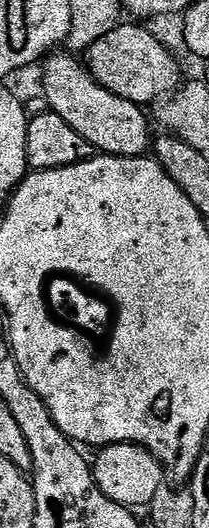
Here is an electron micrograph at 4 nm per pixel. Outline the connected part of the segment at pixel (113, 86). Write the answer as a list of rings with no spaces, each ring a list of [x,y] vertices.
[[[121,23],[102,36],[86,52],[86,68],[99,85],[114,95],[141,107],[151,101],[160,103],[172,95],[182,84],[182,65],[177,54],[159,42],[148,27],[140,23]]]

